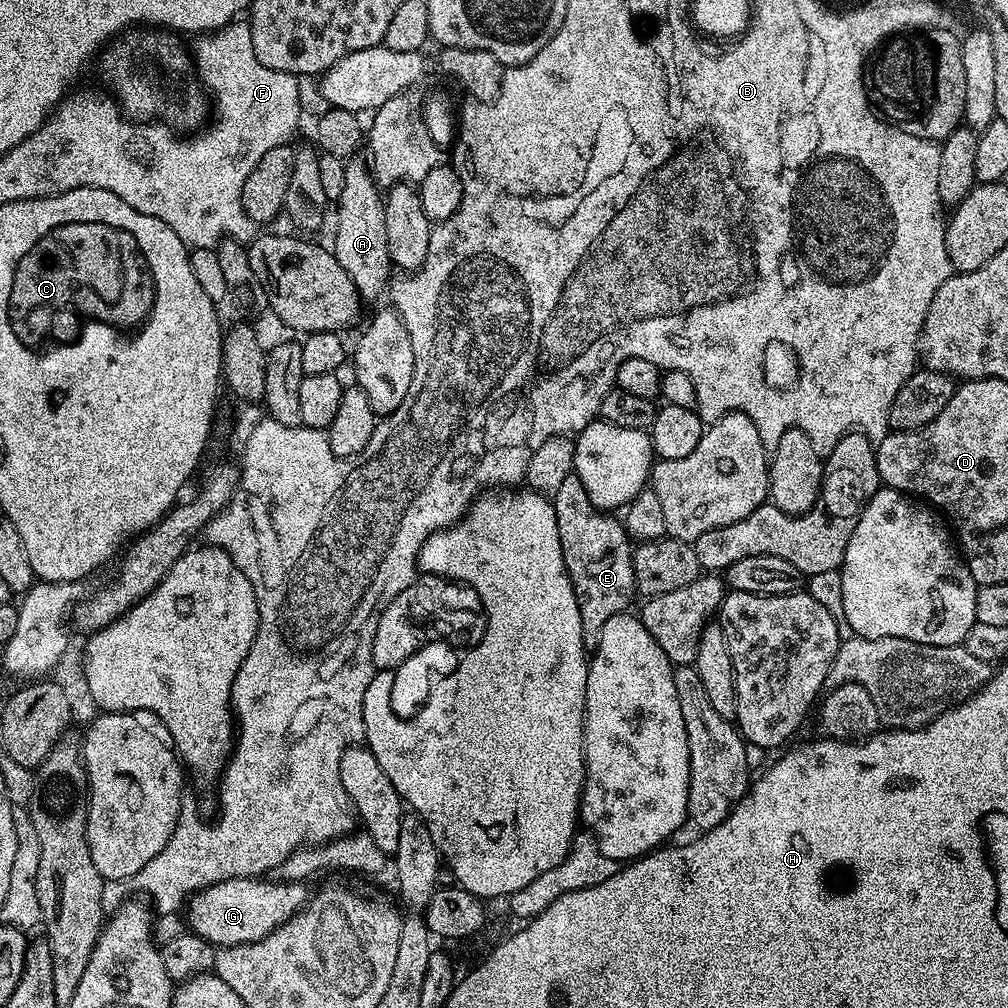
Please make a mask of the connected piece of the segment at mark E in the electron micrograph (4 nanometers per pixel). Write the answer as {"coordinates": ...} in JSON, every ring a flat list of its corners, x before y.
{"coordinates":[[573,474,562,481,562,486,551,493,554,514,558,522,558,542,562,546,562,558,572,583,582,618,582,634,585,649,594,650,602,626,619,612,628,612,632,596,637,595,634,566,632,565,633,541,619,519,590,502,586,486]]}

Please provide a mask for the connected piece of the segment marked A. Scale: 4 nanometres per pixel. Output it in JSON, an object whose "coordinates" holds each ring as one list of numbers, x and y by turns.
{"coordinates":[[352,158,345,163,346,186,338,201,336,212,336,237,330,243,330,251,338,266,346,272,350,282,354,282,357,293,372,300,380,291,387,289,394,268,390,250,386,246,386,218,381,189,372,176,372,169,360,158]]}

